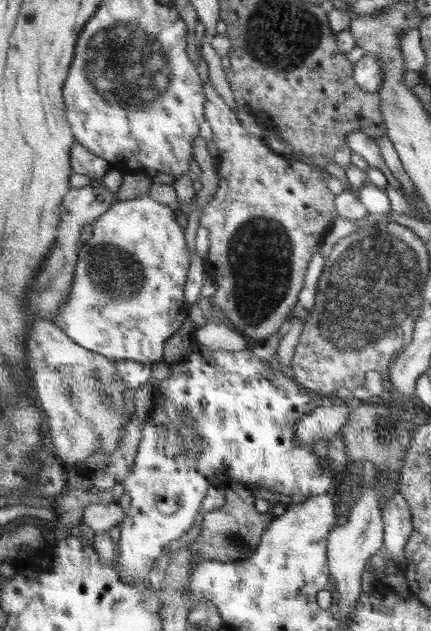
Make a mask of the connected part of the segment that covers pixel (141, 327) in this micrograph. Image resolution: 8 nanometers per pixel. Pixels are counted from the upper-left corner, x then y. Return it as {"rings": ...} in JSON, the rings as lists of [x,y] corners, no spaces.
{"rings":[[[145,196],[115,202],[93,225],[91,238],[76,249],[75,275],[54,324],[75,344],[114,362],[129,359],[151,365],[163,360],[165,342],[177,333],[190,309],[184,297],[190,253],[174,212]]]}

